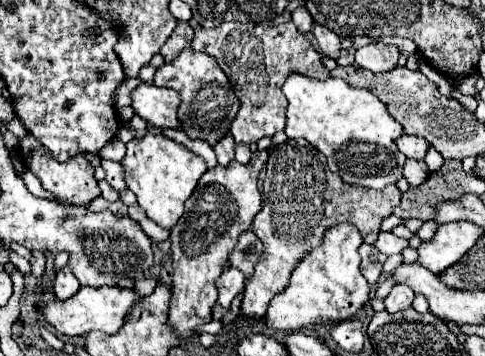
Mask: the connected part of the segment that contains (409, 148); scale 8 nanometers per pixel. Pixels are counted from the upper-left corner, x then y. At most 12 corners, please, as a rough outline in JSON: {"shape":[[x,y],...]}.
{"shape":[[398,137],[396,145],[406,157],[426,157],[430,145],[422,137]]}

